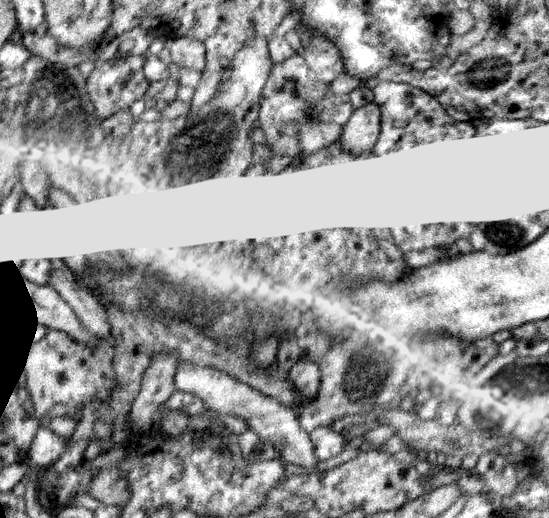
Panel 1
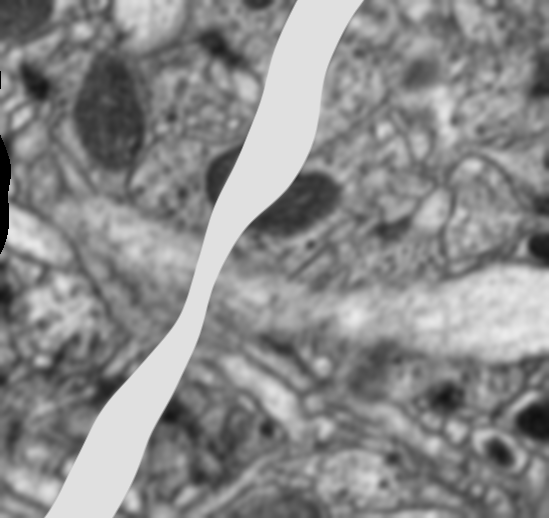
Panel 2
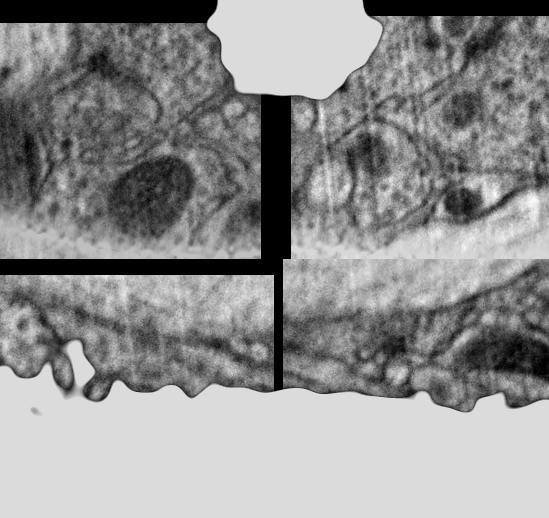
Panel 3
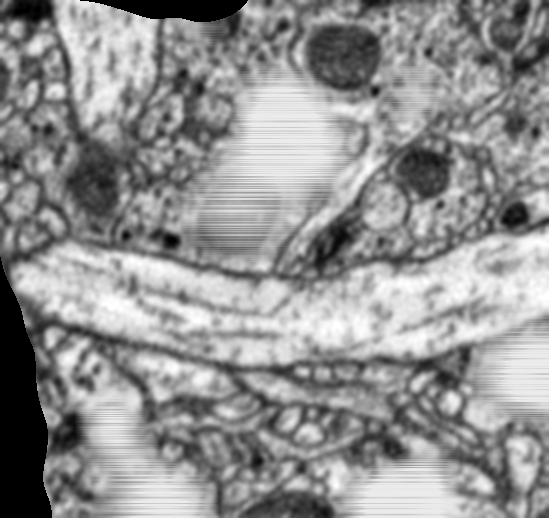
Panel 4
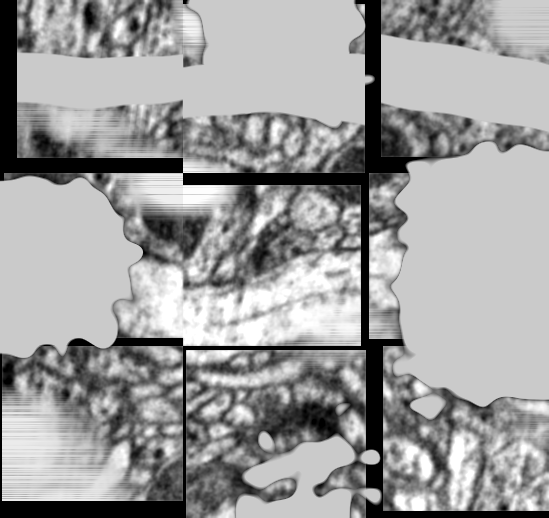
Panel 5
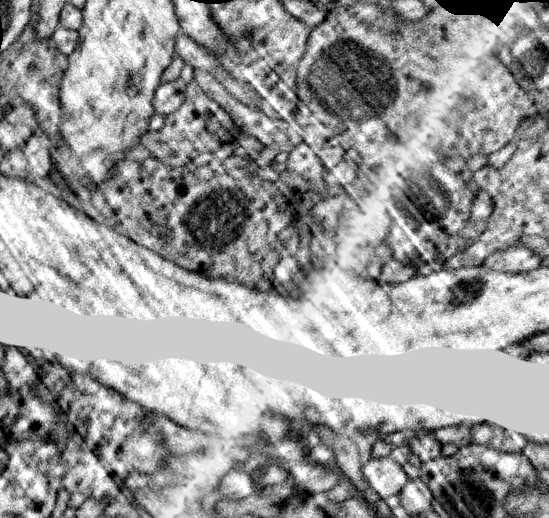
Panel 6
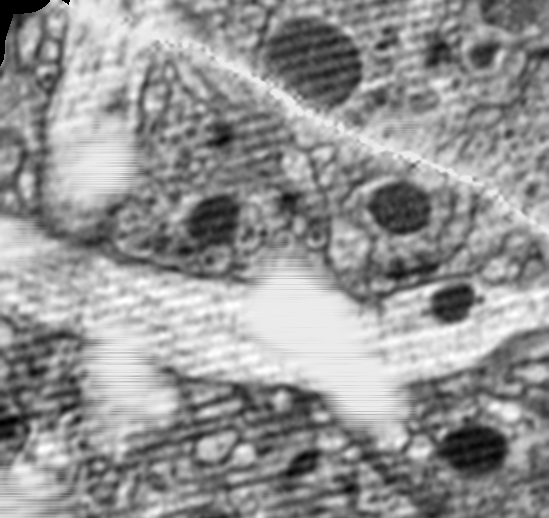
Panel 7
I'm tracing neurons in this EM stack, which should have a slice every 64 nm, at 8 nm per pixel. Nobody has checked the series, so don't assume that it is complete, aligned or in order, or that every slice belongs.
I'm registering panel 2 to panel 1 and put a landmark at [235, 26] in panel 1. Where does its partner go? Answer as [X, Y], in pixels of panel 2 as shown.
[342, 99]

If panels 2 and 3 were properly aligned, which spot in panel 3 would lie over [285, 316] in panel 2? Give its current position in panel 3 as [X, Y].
[210, 307]

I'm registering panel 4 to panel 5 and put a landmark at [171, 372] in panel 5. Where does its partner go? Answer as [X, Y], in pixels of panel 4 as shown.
[238, 403]

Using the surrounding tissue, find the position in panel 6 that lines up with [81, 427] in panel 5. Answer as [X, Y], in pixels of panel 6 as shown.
[69, 496]

